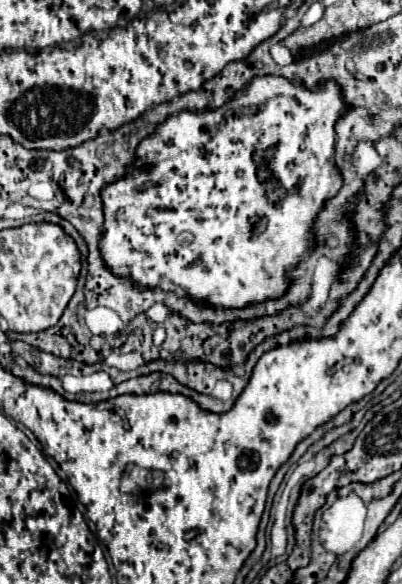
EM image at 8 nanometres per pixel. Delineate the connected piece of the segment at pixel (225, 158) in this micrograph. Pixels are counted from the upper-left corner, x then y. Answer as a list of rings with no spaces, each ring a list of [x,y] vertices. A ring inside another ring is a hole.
[[[260,76],[254,78],[244,90],[244,94],[238,94],[228,106],[222,106],[220,110],[204,110],[204,114],[192,114],[192,112],[180,112],[170,116],[166,122],[158,126],[158,130],[144,138],[136,150],[136,162],[134,162],[134,172],[122,180],[116,180],[108,184],[102,190],[102,200],[104,200],[104,242],[100,242],[100,250],[104,254],[104,262],[108,262],[108,268],[120,276],[132,278],[134,284],[142,288],[154,288],[158,286],[160,274],[168,274],[168,278],[182,288],[184,294],[188,294],[194,302],[206,302],[212,306],[224,306],[224,308],[242,308],[250,302],[262,302],[268,298],[280,298],[286,288],[288,288],[288,278],[286,272],[302,260],[312,242],[312,222],[318,214],[318,210],[324,206],[324,202],[332,196],[342,186],[340,172],[336,170],[332,158],[334,158],[334,142],[336,142],[336,132],[334,124],[336,118],[344,114],[344,100],[340,94],[340,88],[334,82],[324,82],[318,90],[306,90],[304,86],[294,86],[282,76]],[[142,164],[152,164],[150,172],[140,172],[138,168]]]

